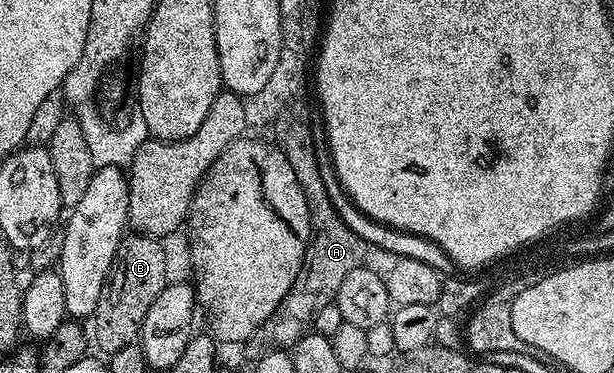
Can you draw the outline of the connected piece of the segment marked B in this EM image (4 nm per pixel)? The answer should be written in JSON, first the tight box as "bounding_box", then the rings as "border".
{"bounding_box":[91,232,167,355],"border":[[[129,232],[119,244],[109,280],[91,319],[91,338],[95,346],[102,350],[102,355],[119,352],[119,348],[132,346],[140,339],[143,320],[147,320],[151,304],[155,304],[159,292],[163,292],[167,285],[165,250],[157,242],[160,241],[156,237]]]}

